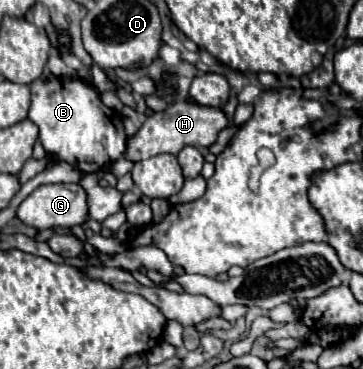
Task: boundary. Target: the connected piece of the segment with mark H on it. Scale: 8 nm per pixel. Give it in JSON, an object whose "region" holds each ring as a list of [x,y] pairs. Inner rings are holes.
{"region":[[[175,101],[161,113],[153,113],[151,117],[145,119],[141,129],[137,131],[135,137],[127,141],[127,151],[125,157],[131,161],[141,161],[153,155],[161,153],[171,153],[177,155],[183,147],[211,147],[217,141],[217,135],[227,129],[231,123],[223,109],[211,109],[203,105],[195,105],[193,101]]]}

